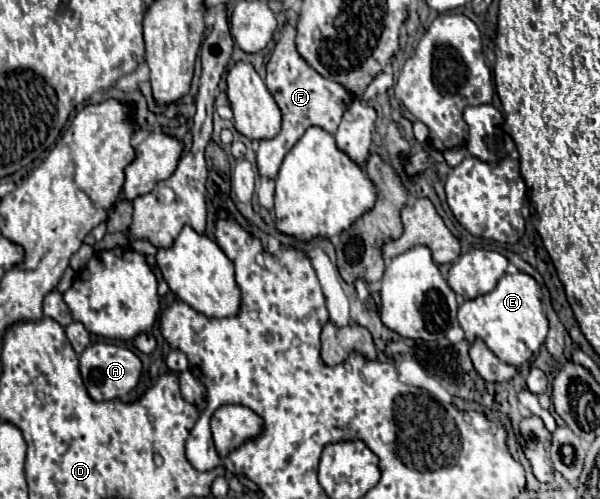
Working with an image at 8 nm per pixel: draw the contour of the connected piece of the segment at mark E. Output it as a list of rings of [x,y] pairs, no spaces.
[[[504,274],[498,286],[476,300],[468,300],[458,310],[458,322],[466,334],[468,344],[482,340],[502,362],[510,366],[522,366],[528,362],[534,352],[540,350],[548,334],[548,320],[542,312],[542,294],[538,282],[524,274]]]

